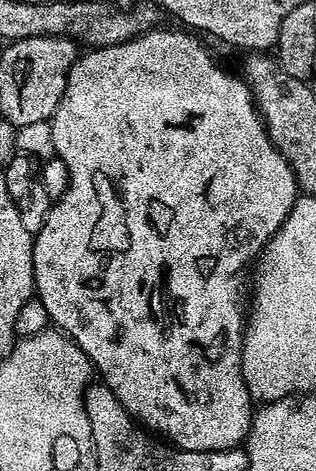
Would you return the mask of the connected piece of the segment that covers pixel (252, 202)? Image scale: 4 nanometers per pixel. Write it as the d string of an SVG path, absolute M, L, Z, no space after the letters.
M160 29L147 30L136 38L113 46L89 49L89 54L81 53L70 68L66 92L50 119L52 150L68 169L68 187L64 195L49 208L40 231L37 229L34 234L34 294L38 302L40 298L44 305L52 321L49 323L71 342L78 344L82 352L86 352L99 381L108 386L110 392L114 392L122 408L126 408L126 412L139 425L182 450L235 450L247 439L254 413L252 391L244 382L242 369L246 325L244 269L248 265L249 269L259 259L268 240L282 228L286 216L290 216L298 201L298 187L290 164L270 140L264 120L243 77L239 73L231 74L226 67L220 66L219 60L199 42L201 39L191 29Z

